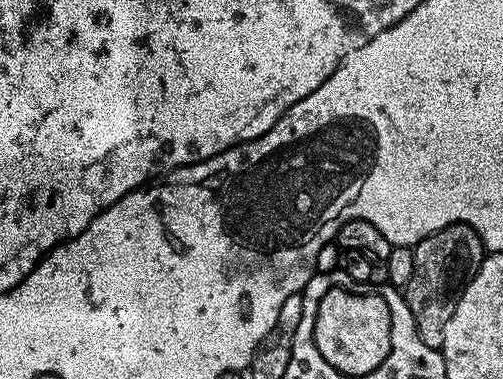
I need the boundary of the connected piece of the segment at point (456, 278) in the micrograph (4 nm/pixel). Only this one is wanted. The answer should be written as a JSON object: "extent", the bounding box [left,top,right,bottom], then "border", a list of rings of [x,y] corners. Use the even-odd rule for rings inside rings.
{"extent":[403,224,483,350],"border":[[[452,224],[423,238],[413,245],[412,250],[415,267],[403,295],[411,310],[411,318],[415,318],[419,338],[423,338],[427,346],[439,350],[443,346],[443,330],[455,310],[457,299],[481,265],[483,245],[481,239],[465,224]]]}

